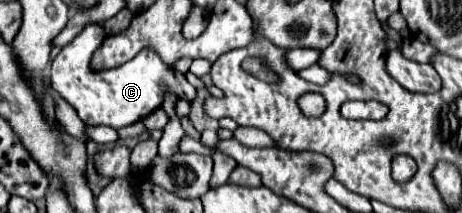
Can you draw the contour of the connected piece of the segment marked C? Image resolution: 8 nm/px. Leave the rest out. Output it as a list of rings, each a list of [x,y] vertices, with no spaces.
[[[87,25],[69,45],[51,63],[51,87],[67,103],[75,107],[81,121],[87,125],[109,125],[113,129],[131,125],[145,119],[149,113],[161,107],[167,93],[173,93],[177,99],[191,101],[195,97],[193,85],[179,73],[175,73],[155,51],[141,51],[133,61],[123,63],[121,67],[93,73],[89,69],[89,59],[105,39],[105,29],[101,25]]]

